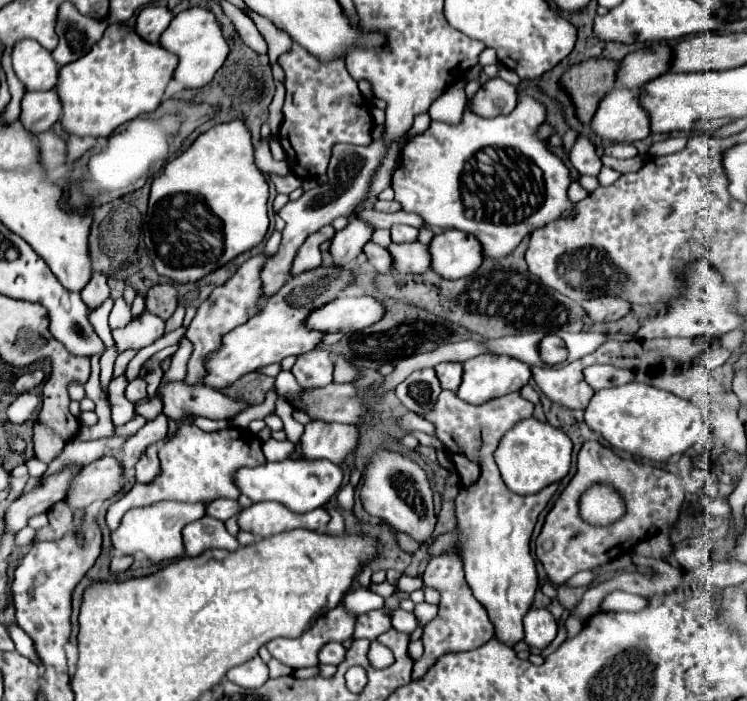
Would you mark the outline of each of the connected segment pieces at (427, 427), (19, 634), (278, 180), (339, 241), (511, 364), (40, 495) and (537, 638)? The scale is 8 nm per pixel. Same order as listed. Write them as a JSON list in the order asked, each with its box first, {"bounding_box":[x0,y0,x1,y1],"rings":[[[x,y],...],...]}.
[{"bounding_box":[398,413,436,435],"rings":[[[406,413],[406,415],[398,417],[398,425],[400,425],[402,429],[420,429],[420,431],[424,431],[424,433],[428,433],[428,435],[436,435],[436,433],[434,433],[434,423],[422,419],[422,417],[416,415],[416,413]]]},{"bounding_box":[8,625,38,663],"rings":[[[8,625],[8,633],[16,645],[16,651],[30,657],[34,663],[38,663],[38,657],[34,655],[34,647],[30,643],[30,637],[24,633],[24,629],[20,625]]]},{"bounding_box":[268,173,302,195],"rings":[[[270,173],[268,177],[270,177],[270,183],[278,189],[278,193],[286,193],[286,195],[288,195],[290,191],[294,191],[296,187],[302,185],[302,179],[300,179],[300,177],[294,177],[292,173],[288,173],[286,177],[280,177],[280,175]]]},{"bounding_box":[330,217,372,267],"rings":[[[358,217],[352,223],[348,223],[348,227],[344,227],[342,231],[336,231],[330,245],[332,265],[346,267],[362,253],[362,247],[370,241],[370,237],[372,227],[366,227],[366,223],[362,223]]]},{"bounding_box":[458,353,530,403],"rings":[[[484,353],[478,357],[472,357],[464,363],[464,375],[462,375],[462,385],[458,389],[458,397],[464,399],[466,403],[484,403],[486,399],[494,399],[498,395],[506,395],[510,391],[520,391],[522,385],[526,385],[530,379],[530,365],[524,361],[518,361],[508,355],[492,355]]]},{"bounding_box":[4,471,74,533],"rings":[[[66,471],[66,475],[54,475],[54,479],[46,479],[46,483],[14,501],[4,513],[4,533],[18,533],[22,527],[26,527],[30,517],[48,511],[48,507],[62,501],[70,475],[74,475],[74,471]]]},{"bounding_box":[524,609,556,649],"rings":[[[530,609],[524,615],[524,641],[530,647],[546,649],[556,637],[556,619],[548,609]]]}]

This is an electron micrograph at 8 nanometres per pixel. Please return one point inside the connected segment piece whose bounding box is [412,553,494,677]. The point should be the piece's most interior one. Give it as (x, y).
(462, 623)

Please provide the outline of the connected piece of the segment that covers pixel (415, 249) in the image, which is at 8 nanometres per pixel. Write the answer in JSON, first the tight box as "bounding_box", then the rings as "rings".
{"bounding_box":[388,243,430,273],"rings":[[[402,243],[402,245],[388,245],[388,253],[392,257],[392,271],[416,271],[424,273],[430,267],[430,255],[426,251],[426,245],[414,243]]]}

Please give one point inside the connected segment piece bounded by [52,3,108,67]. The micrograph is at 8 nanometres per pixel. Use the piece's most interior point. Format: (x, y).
(77, 34)

